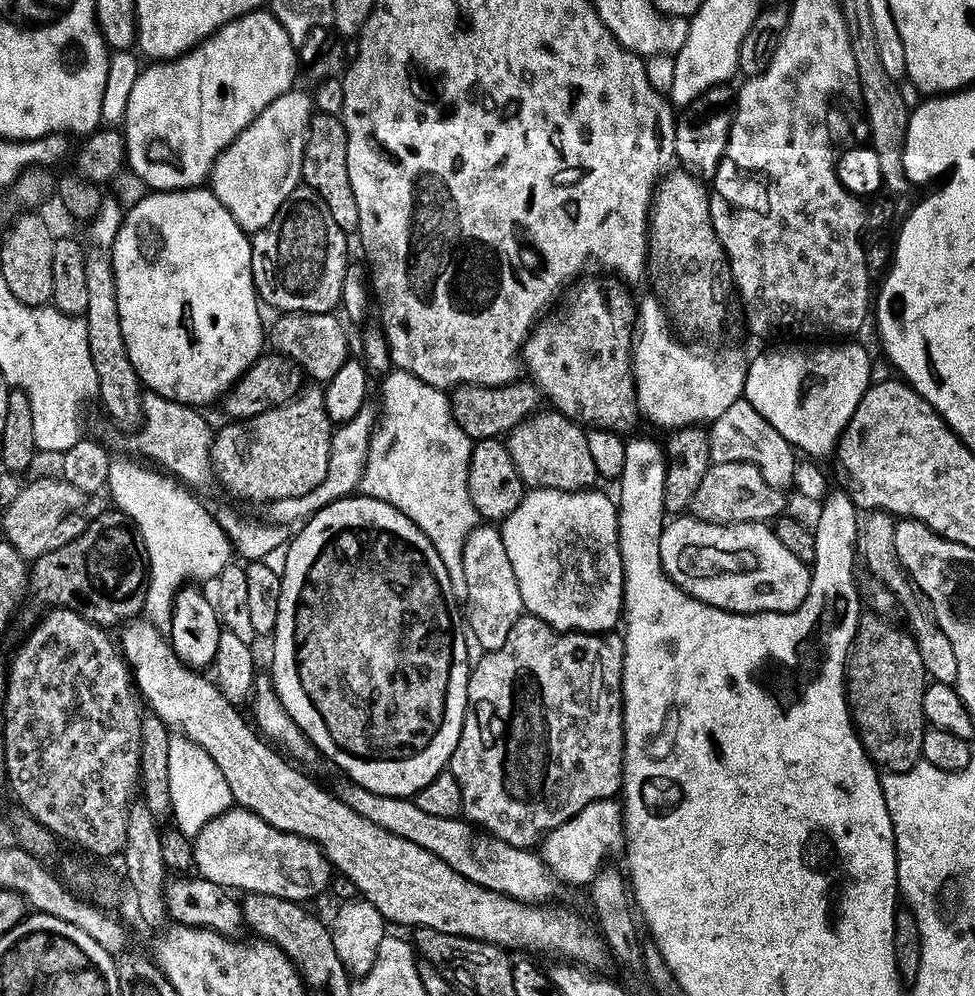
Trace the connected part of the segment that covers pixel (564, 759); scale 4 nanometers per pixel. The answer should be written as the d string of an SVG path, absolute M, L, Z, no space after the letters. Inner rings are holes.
M523 615L514 622L506 642L498 650L485 652L481 662L468 673L468 705L462 722L462 734L450 761L450 771L460 788L460 804L465 817L487 835L510 846L531 849L545 835L562 826L590 802L613 799L624 782L624 638L619 631L557 632L545 620Z

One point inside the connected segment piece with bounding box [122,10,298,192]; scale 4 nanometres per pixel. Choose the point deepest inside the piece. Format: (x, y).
(181, 113)

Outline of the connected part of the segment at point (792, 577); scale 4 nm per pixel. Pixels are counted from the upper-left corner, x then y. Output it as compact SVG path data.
M680 514L665 523L660 557L666 574L683 592L727 612L792 612L806 598L809 565L786 550L767 523L711 524L691 514Z

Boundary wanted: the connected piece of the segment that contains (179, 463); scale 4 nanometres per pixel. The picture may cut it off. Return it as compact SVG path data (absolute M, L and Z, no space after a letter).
M148 392L142 400L142 423L135 429L132 444L145 456L145 461L159 466L165 473L171 474L181 485L189 489L204 488L213 483L212 475L212 438L214 435L213 425L208 425L199 416L195 407L180 404L177 400L167 400L166 397L156 392Z

